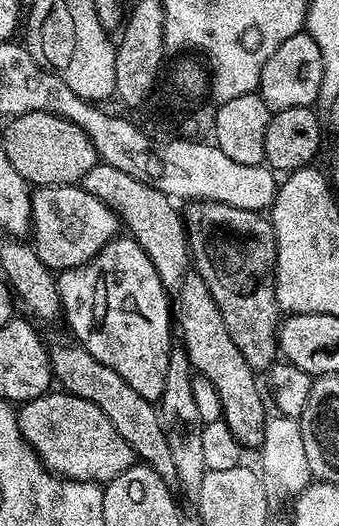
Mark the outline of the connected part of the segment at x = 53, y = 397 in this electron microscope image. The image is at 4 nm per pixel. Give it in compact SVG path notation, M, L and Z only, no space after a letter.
M50 391L24 402L17 409L17 422L23 439L36 451L37 460L66 481L107 483L135 464L133 448L115 431L115 423L95 403L74 393Z

